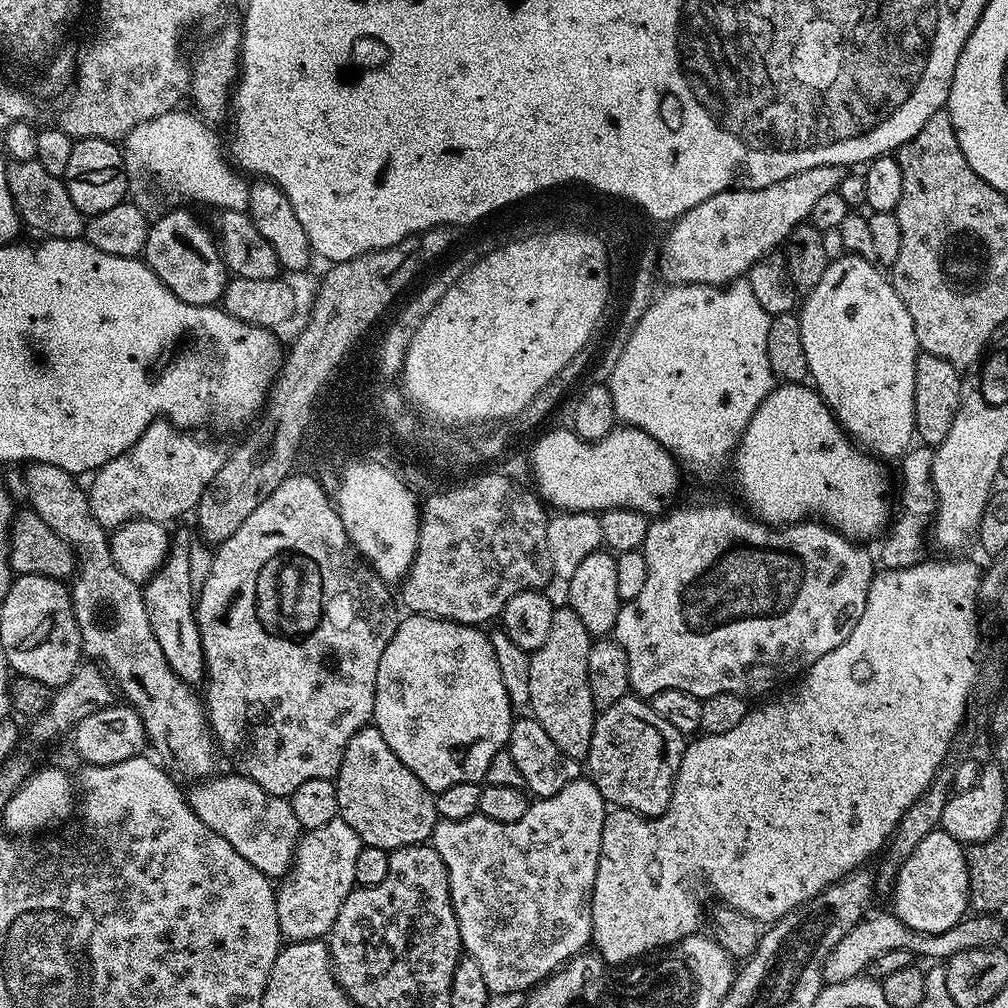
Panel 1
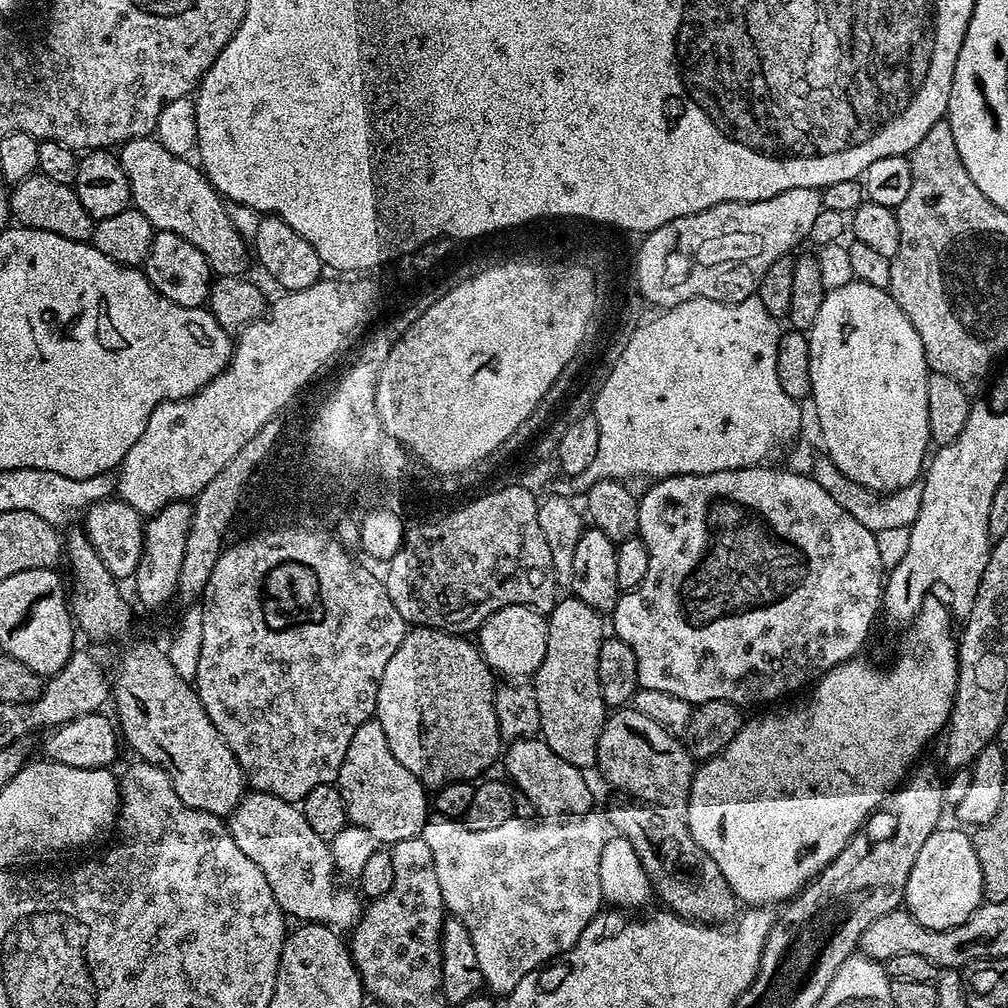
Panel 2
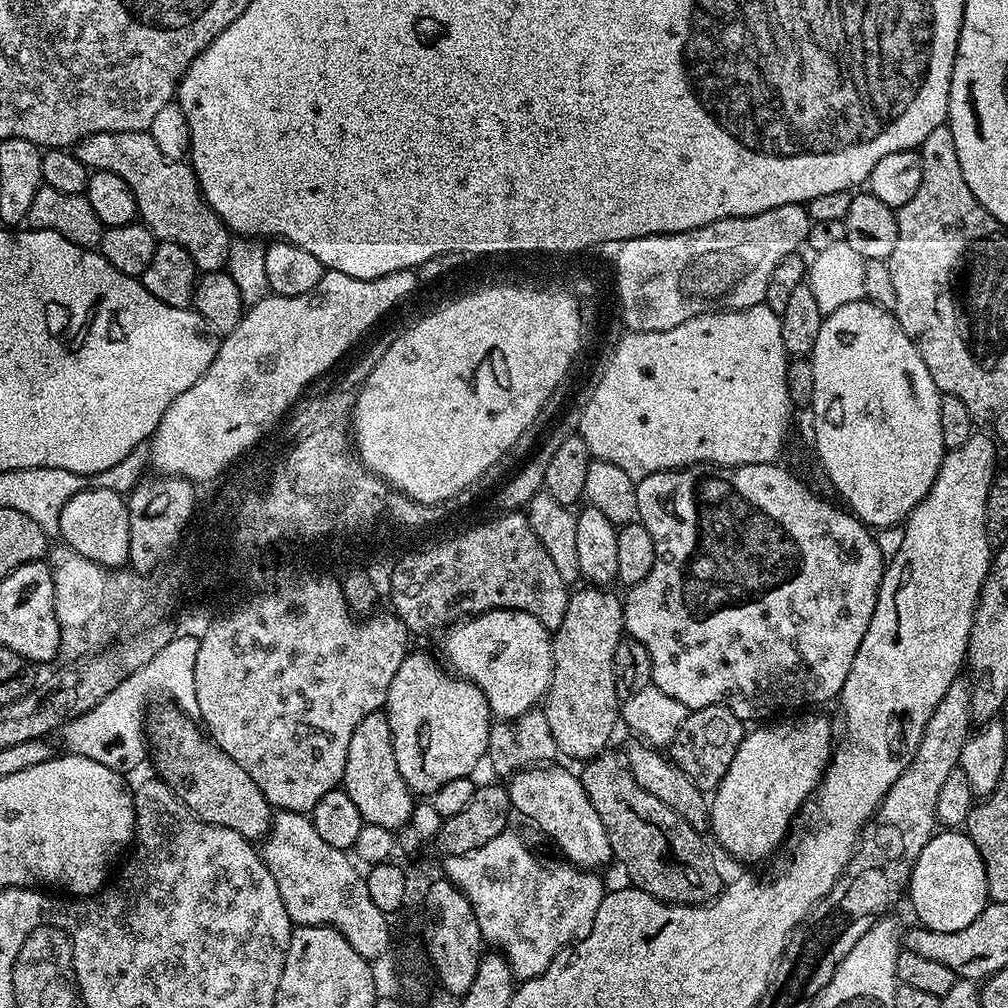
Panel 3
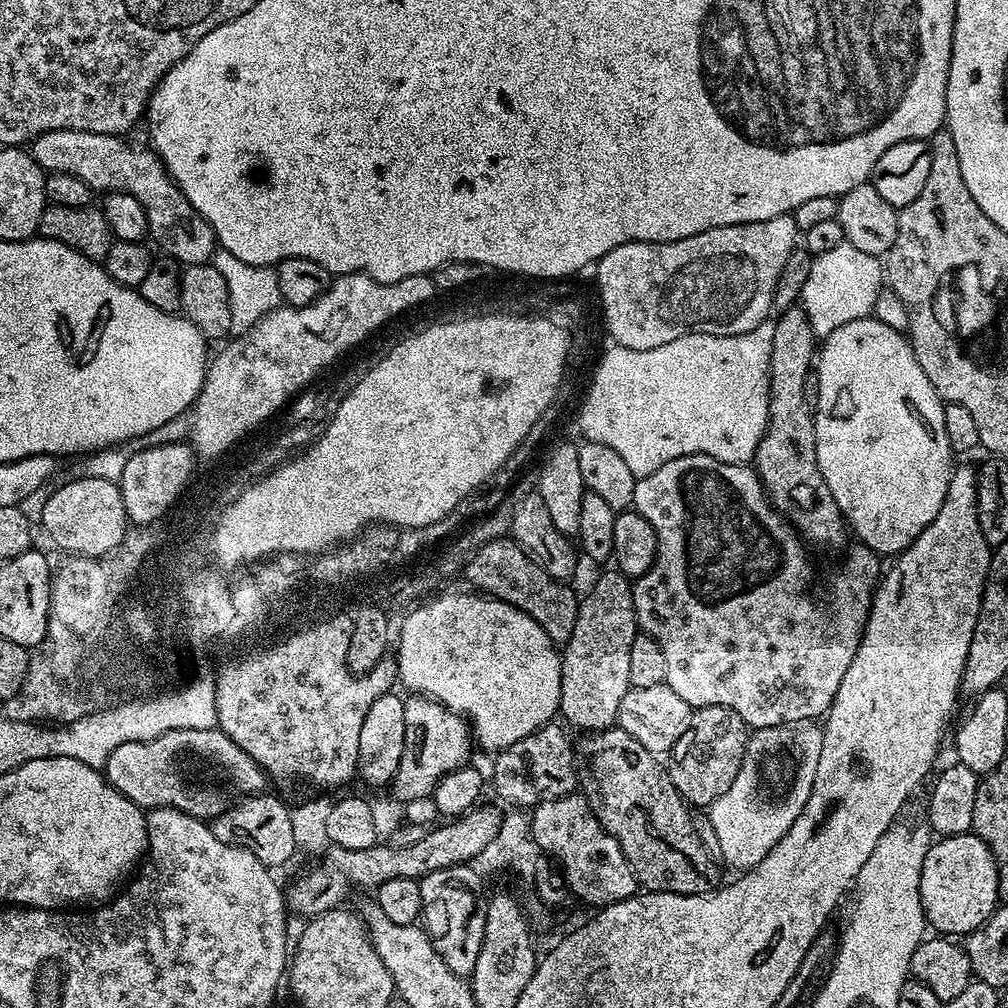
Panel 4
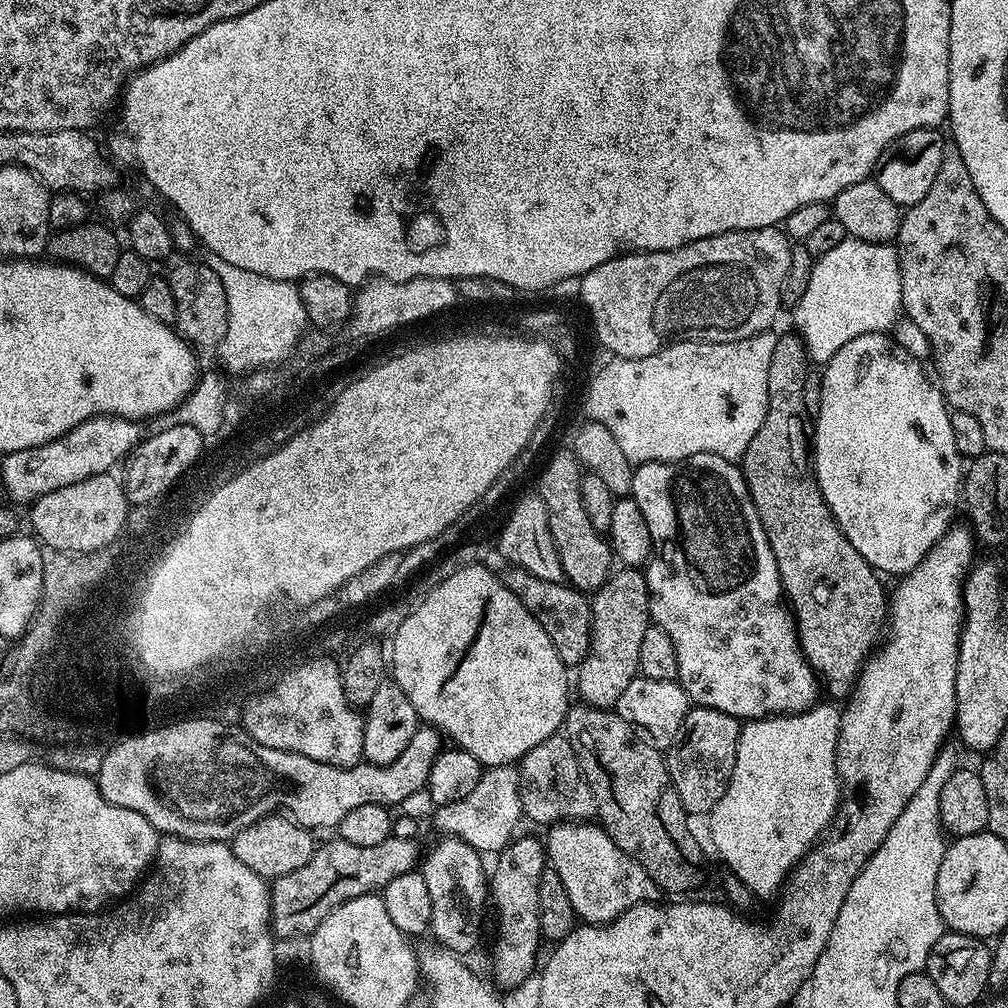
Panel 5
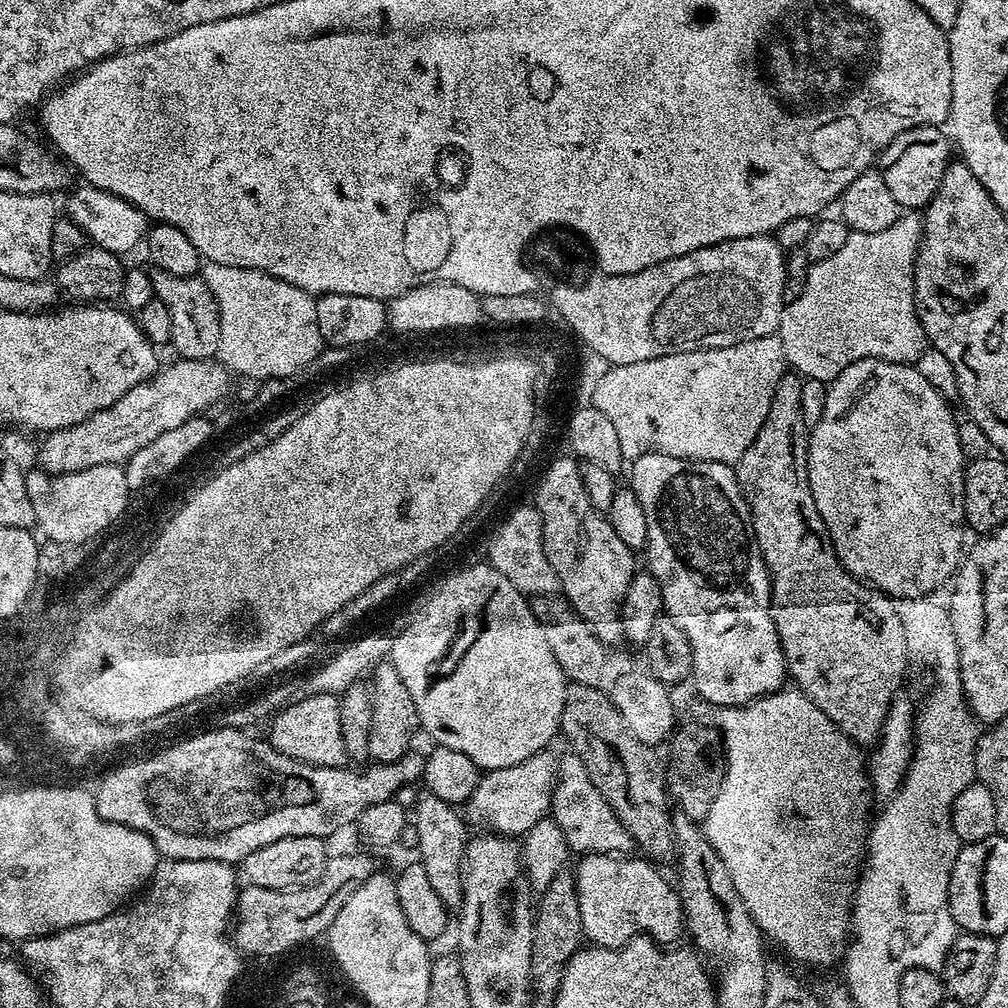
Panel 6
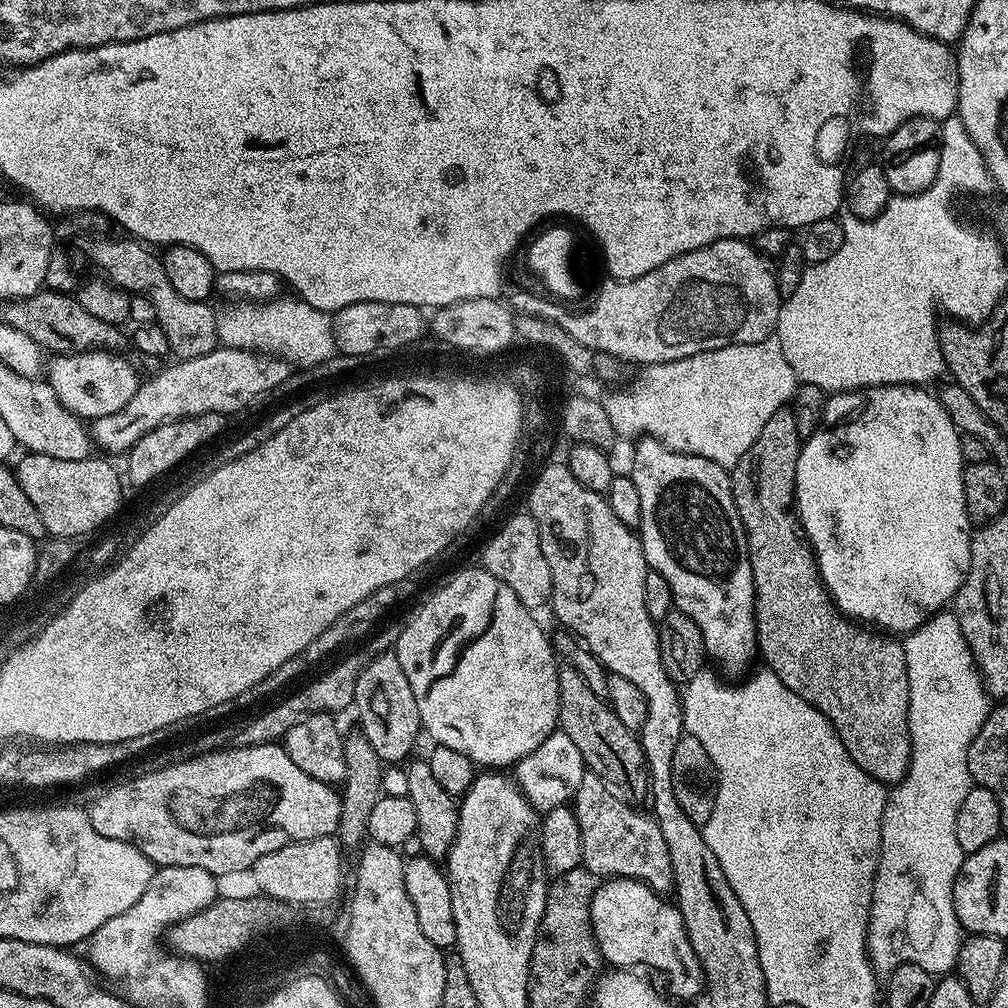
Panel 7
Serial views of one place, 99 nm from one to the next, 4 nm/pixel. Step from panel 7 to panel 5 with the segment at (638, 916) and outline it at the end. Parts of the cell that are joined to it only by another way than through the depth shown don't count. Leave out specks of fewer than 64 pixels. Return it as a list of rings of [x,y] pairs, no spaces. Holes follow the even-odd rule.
[[[561,822],[551,825],[546,835],[547,863],[562,878],[577,917],[586,924],[609,924],[634,906],[659,901],[662,889],[646,874],[644,867],[627,856],[603,827],[592,826],[588,822]]]

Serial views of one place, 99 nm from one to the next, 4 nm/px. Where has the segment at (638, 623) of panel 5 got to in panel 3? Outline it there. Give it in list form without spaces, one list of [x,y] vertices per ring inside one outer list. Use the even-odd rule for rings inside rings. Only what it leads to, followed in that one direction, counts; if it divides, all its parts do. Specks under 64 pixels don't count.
[[[604,586],[583,587],[569,595],[562,626],[551,633],[552,677],[542,701],[557,753],[579,762],[593,760],[605,751],[616,724],[618,728],[622,701],[614,682],[614,650],[625,635],[623,599]]]

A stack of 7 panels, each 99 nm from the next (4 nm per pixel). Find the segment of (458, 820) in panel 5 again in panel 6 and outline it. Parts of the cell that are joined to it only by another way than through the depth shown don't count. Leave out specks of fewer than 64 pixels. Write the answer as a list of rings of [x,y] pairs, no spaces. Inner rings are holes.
[[[545,750],[526,758],[526,762],[485,771],[468,799],[467,823],[472,826],[481,824],[484,827],[481,829],[492,834],[520,838],[532,829],[534,822],[545,819],[552,806],[552,790],[558,779],[558,760],[550,753]]]

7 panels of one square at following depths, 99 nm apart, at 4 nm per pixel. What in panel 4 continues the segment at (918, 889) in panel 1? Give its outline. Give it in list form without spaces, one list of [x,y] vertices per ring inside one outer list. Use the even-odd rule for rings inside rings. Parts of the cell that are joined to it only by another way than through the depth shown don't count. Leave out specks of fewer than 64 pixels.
[[[974,834],[962,836],[946,836],[929,843],[926,862],[922,862],[920,875],[920,901],[924,911],[924,919],[929,925],[937,928],[937,933],[947,934],[952,938],[960,938],[975,928],[981,928],[998,907],[998,870],[986,842],[982,842]]]

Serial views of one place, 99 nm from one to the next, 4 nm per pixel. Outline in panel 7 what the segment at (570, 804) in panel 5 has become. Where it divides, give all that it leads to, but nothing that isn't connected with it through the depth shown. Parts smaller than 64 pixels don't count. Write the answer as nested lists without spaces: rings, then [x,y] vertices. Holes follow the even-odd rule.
[[[585,771],[574,797],[574,811],[582,834],[582,866],[597,878],[621,876],[641,880],[655,892],[671,893],[674,883],[670,850],[666,850],[660,824],[647,811],[639,812],[631,806],[636,807],[617,795],[601,776]]]

